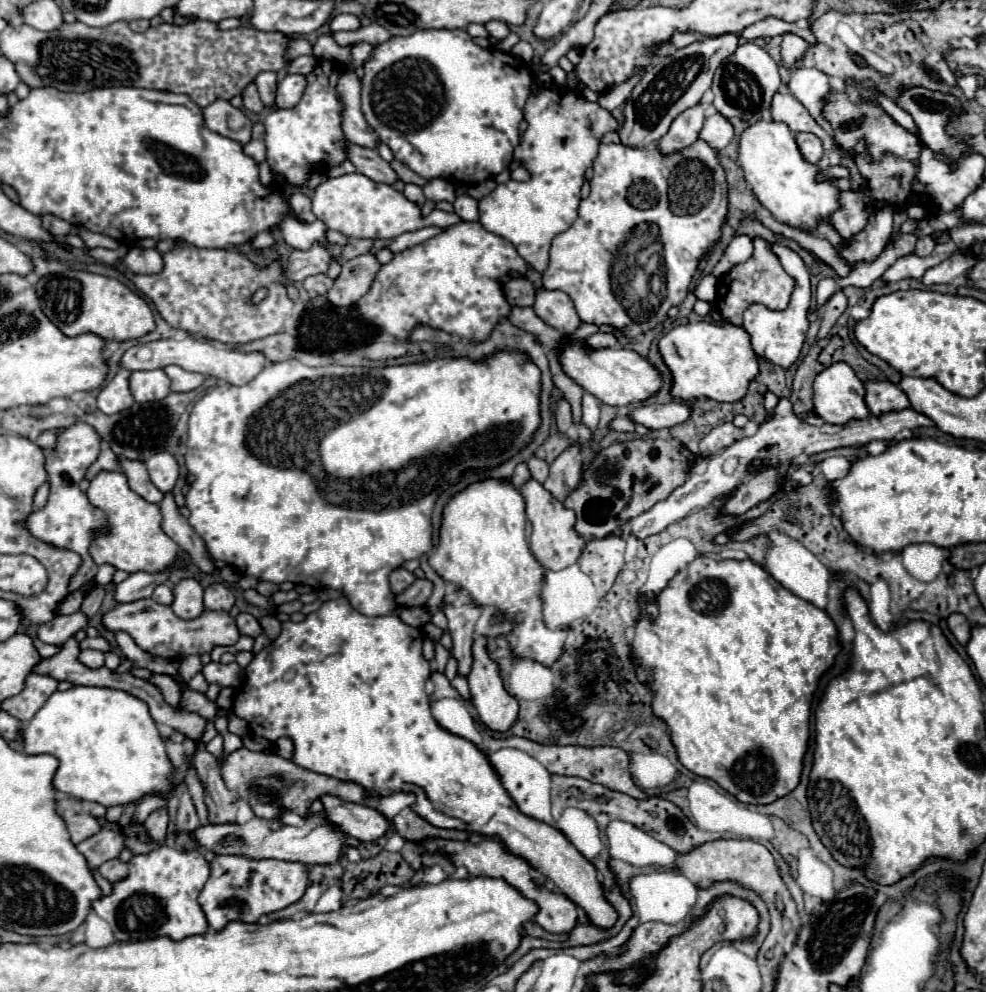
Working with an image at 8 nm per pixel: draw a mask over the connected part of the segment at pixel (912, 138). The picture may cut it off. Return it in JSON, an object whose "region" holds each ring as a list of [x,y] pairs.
{"region":[[[831,91],[825,107],[823,107],[823,113],[827,117],[827,121],[831,121],[833,125],[833,137],[837,141],[837,145],[849,153],[853,153],[853,147],[859,139],[865,137],[867,145],[869,145],[869,155],[873,159],[881,159],[885,153],[893,153],[901,159],[907,159],[907,161],[917,161],[919,159],[919,151],[921,151],[921,143],[919,143],[919,137],[905,131],[901,125],[897,125],[881,107],[875,107],[867,101],[855,105],[849,101],[847,93],[839,93],[839,91]]]}

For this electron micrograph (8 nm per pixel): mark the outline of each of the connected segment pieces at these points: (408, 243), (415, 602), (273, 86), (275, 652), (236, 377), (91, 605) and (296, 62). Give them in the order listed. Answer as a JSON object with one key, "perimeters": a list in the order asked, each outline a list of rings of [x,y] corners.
{"perimeters":[[[[425,227],[425,229],[413,231],[413,233],[403,233],[403,235],[399,235],[397,239],[391,241],[389,249],[391,249],[393,253],[401,253],[401,251],[405,251],[405,249],[409,249],[409,247],[415,247],[415,245],[419,245],[419,243],[423,243],[423,241],[427,241],[427,239],[431,239],[431,237],[435,237],[435,235],[439,235],[441,231],[445,231],[445,229],[439,229],[439,227]]],[[[417,579],[413,585],[409,585],[403,593],[395,595],[395,603],[401,607],[421,607],[429,595],[431,595],[431,581],[427,579]]],[[[263,71],[257,75],[259,97],[265,107],[275,107],[275,91],[277,91],[277,73]]],[[[345,597],[325,601],[321,609],[307,615],[305,621],[285,621],[281,635],[265,647],[263,653],[253,657],[245,669],[247,679],[241,691],[235,693],[233,713],[249,723],[251,733],[265,737],[271,743],[279,737],[293,739],[293,761],[303,769],[341,781],[355,781],[375,795],[389,795],[391,791],[415,793],[415,813],[431,825],[501,839],[509,853],[525,859],[535,871],[555,883],[565,897],[581,907],[595,927],[611,929],[617,921],[617,913],[605,899],[595,865],[585,859],[557,827],[521,813],[503,789],[487,757],[471,741],[451,735],[435,723],[425,693],[431,665],[423,657],[421,645],[421,631],[405,625],[397,615],[365,617],[357,613]]],[[[185,337],[181,341],[177,341],[177,339],[161,339],[161,341],[153,341],[153,343],[135,345],[135,347],[127,349],[121,363],[129,371],[163,369],[167,365],[179,365],[179,367],[183,367],[187,371],[197,371],[197,373],[203,373],[203,375],[209,375],[209,377],[215,377],[215,379],[223,379],[223,381],[227,381],[231,385],[245,385],[265,367],[267,359],[259,351],[243,353],[243,351],[237,351],[235,347],[227,347],[227,345],[215,347],[207,339]]],[[[97,585],[97,587],[93,587],[93,589],[87,593],[87,597],[85,597],[83,605],[79,607],[81,611],[85,611],[87,619],[91,619],[91,617],[99,611],[103,597],[105,597],[105,591],[103,591],[103,587],[99,587],[99,585]]],[[[303,55],[303,57],[297,57],[289,63],[289,73],[301,73],[301,75],[307,75],[311,73],[311,69],[315,69],[315,57],[311,55]]]]}

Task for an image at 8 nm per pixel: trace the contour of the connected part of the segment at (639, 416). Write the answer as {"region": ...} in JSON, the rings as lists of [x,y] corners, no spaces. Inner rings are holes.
{"region":[[[667,403],[667,405],[631,405],[629,407],[629,419],[647,427],[647,429],[663,429],[673,427],[691,415],[691,409],[683,403]]]}

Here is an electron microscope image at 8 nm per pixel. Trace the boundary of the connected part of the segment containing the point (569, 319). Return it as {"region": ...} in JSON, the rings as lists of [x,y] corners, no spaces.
{"region":[[[541,289],[541,291],[537,291],[537,301],[535,301],[533,309],[547,325],[551,325],[563,333],[575,333],[575,329],[581,325],[575,305],[567,293]]]}

